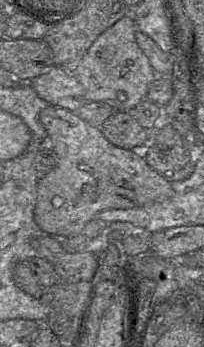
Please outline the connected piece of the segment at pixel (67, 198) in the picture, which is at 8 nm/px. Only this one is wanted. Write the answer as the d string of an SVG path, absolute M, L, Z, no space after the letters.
M50 105L41 111L40 121L46 129L48 144L58 157L57 166L40 175L37 184L34 219L45 233L67 239L82 233L85 225L103 210L140 207L174 195L171 182L147 164L141 150L129 150L114 145L105 137L100 127L89 124L75 112Z

